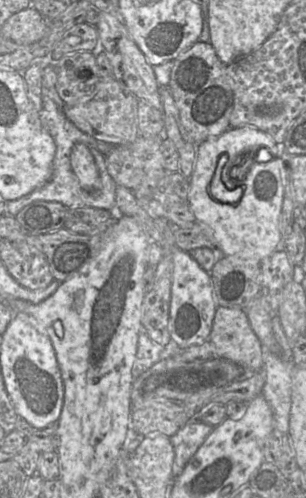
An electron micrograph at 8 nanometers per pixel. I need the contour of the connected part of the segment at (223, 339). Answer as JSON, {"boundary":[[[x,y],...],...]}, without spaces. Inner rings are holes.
{"boundary":[[[218,306],[215,312],[209,340],[215,347],[215,355],[241,365],[248,373],[260,372],[264,365],[264,348],[253,332],[243,309]]]}

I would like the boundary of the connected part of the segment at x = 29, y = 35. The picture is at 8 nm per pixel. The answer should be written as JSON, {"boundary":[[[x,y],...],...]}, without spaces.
{"boundary":[[[34,7],[12,14],[2,25],[2,35],[17,44],[28,45],[43,39],[49,29],[47,19]]]}

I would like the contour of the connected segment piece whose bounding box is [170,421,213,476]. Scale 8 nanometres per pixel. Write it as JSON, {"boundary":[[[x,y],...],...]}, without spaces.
{"boundary":[[[188,421],[170,437],[174,449],[174,476],[183,470],[212,430],[212,426],[202,421]]]}

